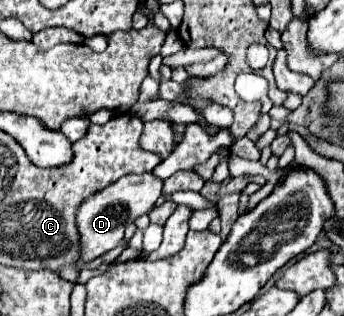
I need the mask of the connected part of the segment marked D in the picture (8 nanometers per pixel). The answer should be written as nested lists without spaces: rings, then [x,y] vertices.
[[[152,173],[128,175],[122,177],[120,183],[108,185],[93,196],[86,199],[78,207],[78,231],[80,231],[80,261],[94,261],[106,251],[114,249],[124,239],[124,229],[140,215],[150,213],[156,199],[160,197],[162,181]]]

